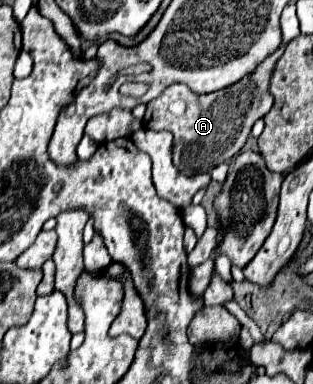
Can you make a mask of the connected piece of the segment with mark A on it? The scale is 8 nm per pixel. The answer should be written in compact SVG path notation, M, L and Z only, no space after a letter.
M283 43L255 73L243 77L243 81L237 81L235 85L209 93L209 95L197 95L187 85L171 85L167 87L157 99L147 103L145 111L145 127L153 131L171 131L173 133L173 153L187 153L189 163L193 163L193 157L203 157L203 161L197 161L197 165L203 165L203 173L209 173L219 163L225 163L233 159L245 145L251 127L257 119L261 119L273 105L273 97L269 93L269 81L271 73L283 55L287 43Z

